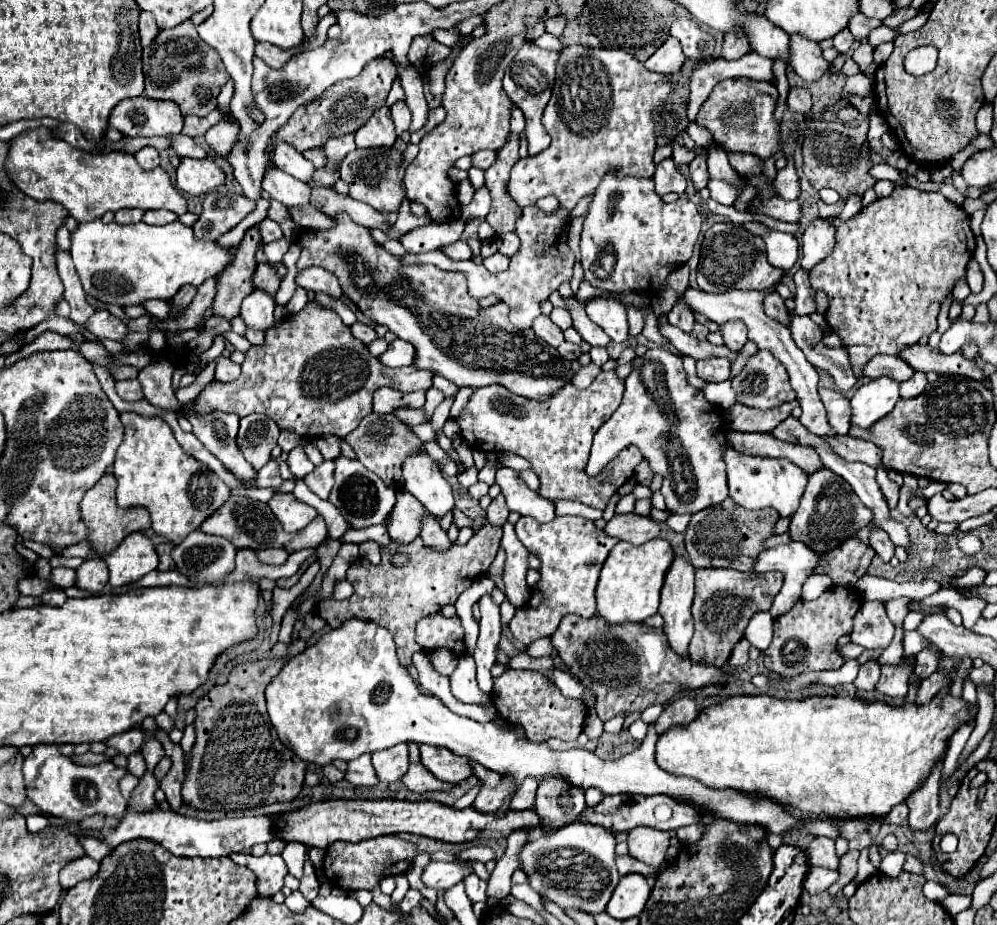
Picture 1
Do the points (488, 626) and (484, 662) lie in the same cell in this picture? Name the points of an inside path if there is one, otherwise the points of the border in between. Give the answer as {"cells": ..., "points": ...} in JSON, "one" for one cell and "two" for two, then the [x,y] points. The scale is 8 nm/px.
{"cells":"one","points":[[486,643],[486,659]]}

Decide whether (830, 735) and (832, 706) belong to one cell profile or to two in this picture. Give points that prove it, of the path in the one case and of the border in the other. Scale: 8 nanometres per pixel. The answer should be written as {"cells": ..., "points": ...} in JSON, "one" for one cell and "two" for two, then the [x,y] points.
{"cells":"one","points":[[834,721]]}

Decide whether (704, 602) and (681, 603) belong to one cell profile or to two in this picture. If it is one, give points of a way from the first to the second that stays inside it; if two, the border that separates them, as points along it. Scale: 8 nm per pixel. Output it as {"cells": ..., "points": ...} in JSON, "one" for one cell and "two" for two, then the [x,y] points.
{"cells":"two","points":[[688,656],[688,646],[691,642],[691,639],[693,638],[694,633],[694,619],[691,615],[690,610],[694,599],[695,573]]}

